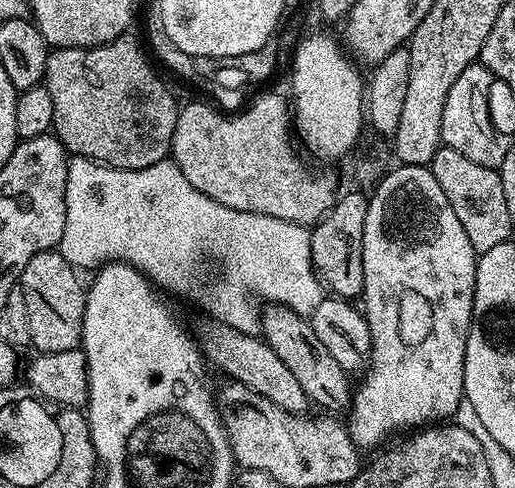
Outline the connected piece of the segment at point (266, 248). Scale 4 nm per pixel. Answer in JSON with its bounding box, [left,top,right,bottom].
[59,156,327,334]

